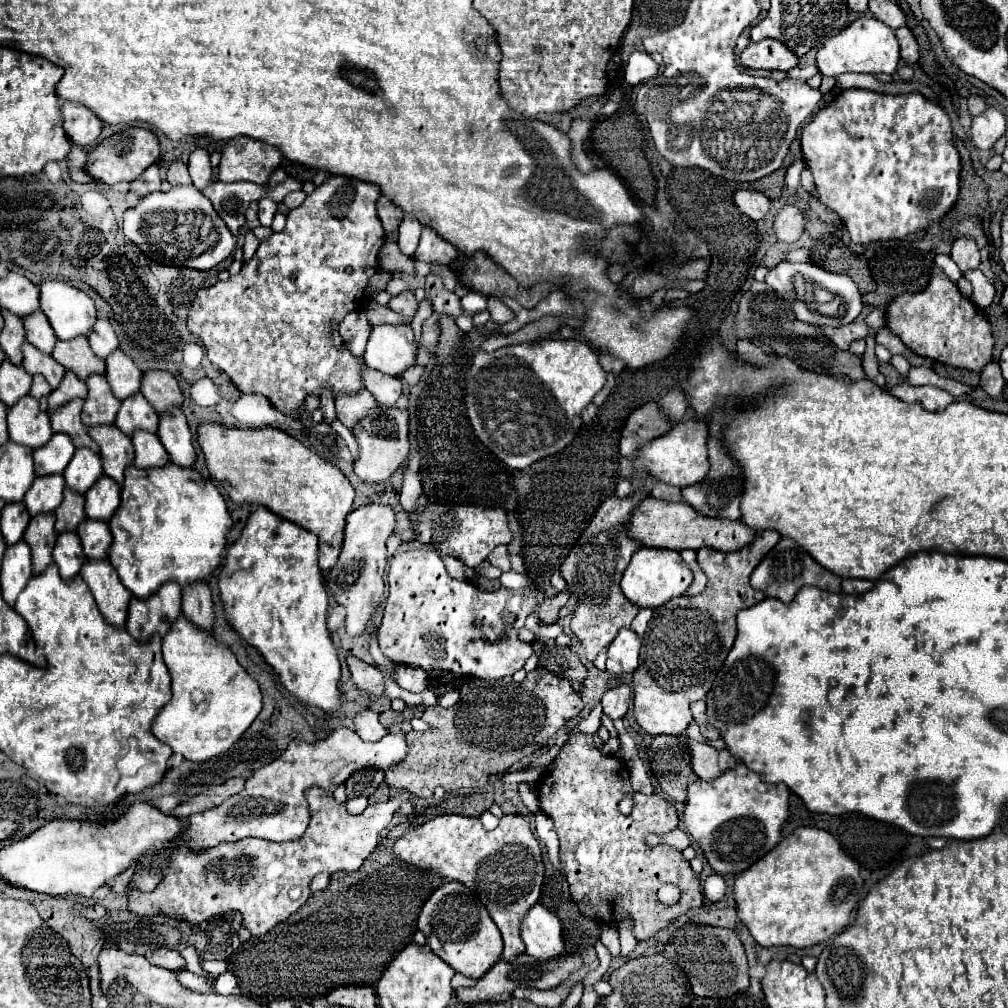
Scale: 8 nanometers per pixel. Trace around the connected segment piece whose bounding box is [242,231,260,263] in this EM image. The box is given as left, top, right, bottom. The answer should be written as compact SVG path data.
M249 231L246 234L245 241L246 242L244 243L243 248L242 248L243 253L244 253L243 263L248 262L248 260L250 260L252 256L254 256L256 249L258 248L259 243L260 243L258 242L259 240L256 238L256 236L251 231Z

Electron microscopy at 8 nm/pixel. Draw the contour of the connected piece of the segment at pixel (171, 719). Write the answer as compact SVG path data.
M184 614L162 638L162 656L172 676L172 698L156 714L152 734L192 762L204 762L226 752L260 714L258 682L246 674L224 642L214 638L212 632L194 628Z

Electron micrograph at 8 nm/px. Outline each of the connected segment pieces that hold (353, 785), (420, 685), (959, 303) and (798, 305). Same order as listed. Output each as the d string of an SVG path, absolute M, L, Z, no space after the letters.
M378 770L356 772L346 782L346 796L348 798L356 798L360 794L370 796L382 784L382 780L384 780L384 772L378 772Z
M396 666L392 672L396 684L404 690L410 692L422 692L428 688L428 676L420 668L410 668L410 666Z
M938 266L932 268L926 290L896 296L884 314L890 332L896 334L918 356L972 372L980 372L992 360L994 338L988 318L970 298L960 294L956 282L952 282Z
M780 262L774 266L768 276L766 284L770 284L794 310L796 318L816 326L844 326L854 322L862 308L862 294L854 280L846 274L826 272L814 264L794 264L794 262Z

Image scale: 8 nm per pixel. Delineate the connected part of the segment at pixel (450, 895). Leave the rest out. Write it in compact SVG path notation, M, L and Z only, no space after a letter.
M460 882L442 884L422 906L418 928L424 932L428 946L456 972L480 980L502 958L502 936L490 920L486 908Z

